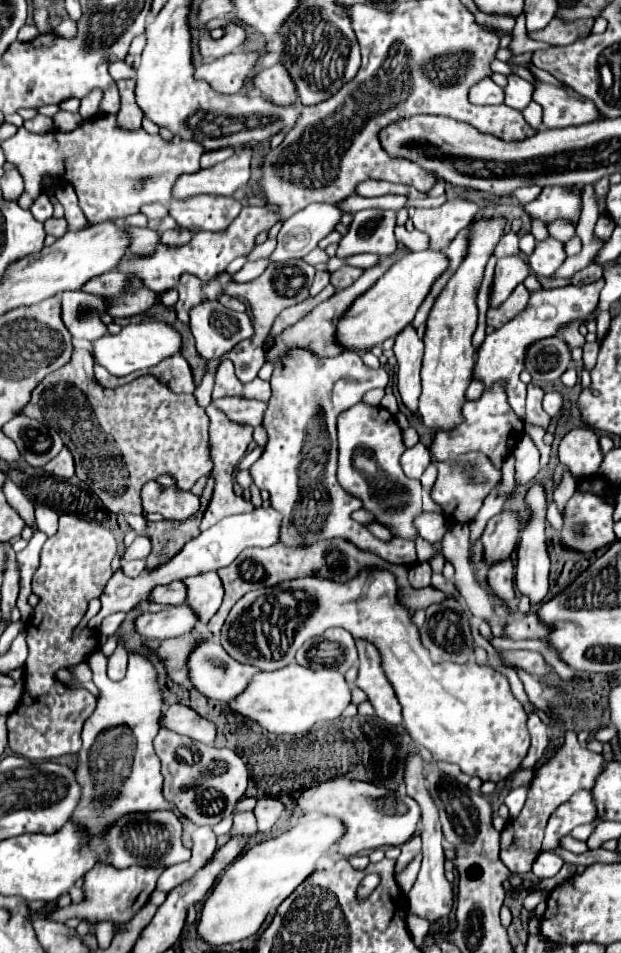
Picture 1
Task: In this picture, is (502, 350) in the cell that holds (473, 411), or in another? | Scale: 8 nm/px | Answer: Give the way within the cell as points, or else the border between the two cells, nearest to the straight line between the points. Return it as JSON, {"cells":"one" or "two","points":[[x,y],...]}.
{"cells":"two","points":[[485,388],[489,389],[493,384],[505,381],[507,383],[508,403],[514,410],[514,413],[517,413],[518,417],[523,420]]}

